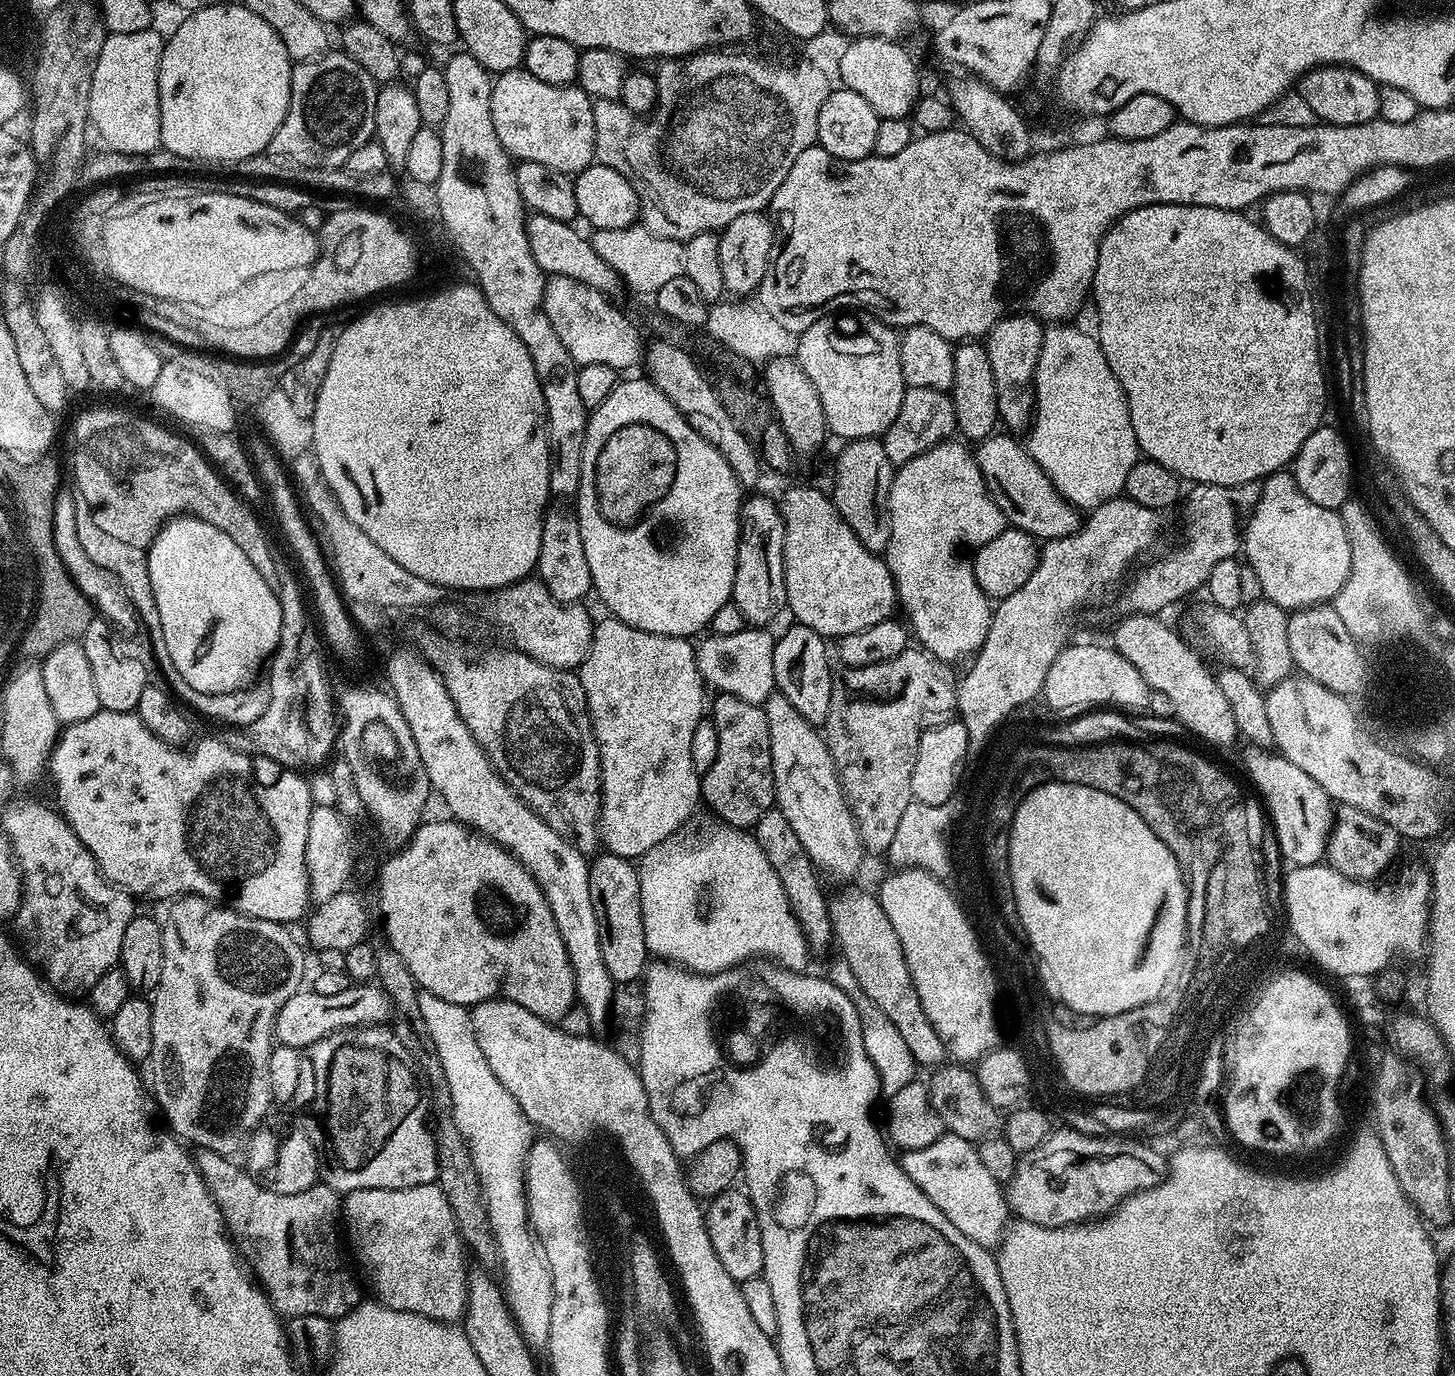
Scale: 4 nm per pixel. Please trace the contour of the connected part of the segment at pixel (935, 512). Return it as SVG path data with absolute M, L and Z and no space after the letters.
M949 438L918 454L918 458L910 458L910 462L899 465L892 478L887 510L890 542L886 563L896 583L899 603L908 607L914 623L924 627L919 641L923 651L940 662L960 660L963 656L975 657L986 642L993 605L982 586L978 586L972 555L976 549L990 542L990 538L998 538L998 534L1005 530L1006 521L984 484L969 445L959 439Z

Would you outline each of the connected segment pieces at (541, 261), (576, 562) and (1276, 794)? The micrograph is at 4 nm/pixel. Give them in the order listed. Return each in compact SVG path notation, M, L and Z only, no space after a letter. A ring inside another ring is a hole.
M532 214L527 217L528 241L534 254L534 262L548 276L565 276L574 278L574 282L582 282L605 296L615 297L615 292L622 288L622 281L611 266L602 262L602 258L594 250L591 239L572 229L567 220L555 220L549 216Z
M549 507L542 522L542 546L538 550L538 562L535 566L538 579L550 590L550 594L560 604L578 604L587 592L593 591L590 562L586 562L586 554L582 546L582 530L571 507Z
M1248 746L1244 752L1244 768L1249 778L1256 783L1261 798L1268 803L1266 812L1281 857L1285 861L1293 860L1291 863L1296 866L1321 863L1328 851L1328 835L1332 833L1332 797L1306 774L1306 770L1298 770L1294 762L1264 746Z

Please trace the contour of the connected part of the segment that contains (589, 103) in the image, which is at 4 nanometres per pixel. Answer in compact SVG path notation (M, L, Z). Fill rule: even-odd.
M520 68L502 72L492 82L494 134L513 161L538 162L550 170L575 174L593 163L596 155L593 103L593 97L579 86L550 86Z

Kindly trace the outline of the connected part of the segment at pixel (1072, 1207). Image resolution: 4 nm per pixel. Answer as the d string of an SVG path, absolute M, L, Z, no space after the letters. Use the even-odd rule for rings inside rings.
M1056 1130L1042 1142L1042 1146L1023 1153L1017 1159L1014 1174L1006 1181L1009 1213L1017 1221L1026 1224L1064 1228L1067 1224L1082 1224L1107 1216L1126 1197L1159 1185L1161 1173L1166 1170L1159 1156L1153 1155L1129 1138L1108 1138L1110 1140L1103 1140L1103 1138L1103 1135L1088 1135L1079 1130L1073 1130L1073 1132Z

